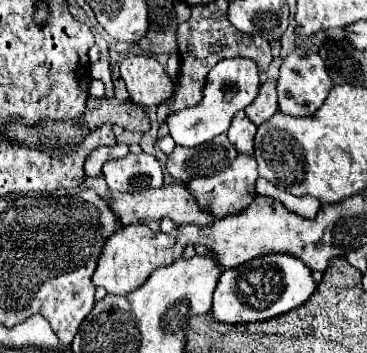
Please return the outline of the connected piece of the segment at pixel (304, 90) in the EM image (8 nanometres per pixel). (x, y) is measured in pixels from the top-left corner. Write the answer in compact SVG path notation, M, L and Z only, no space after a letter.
M299 44L285 56L279 70L279 78L277 78L279 110L291 116L311 116L325 102L331 88L333 88L333 80L329 78L321 56L317 52L311 52L307 46Z

